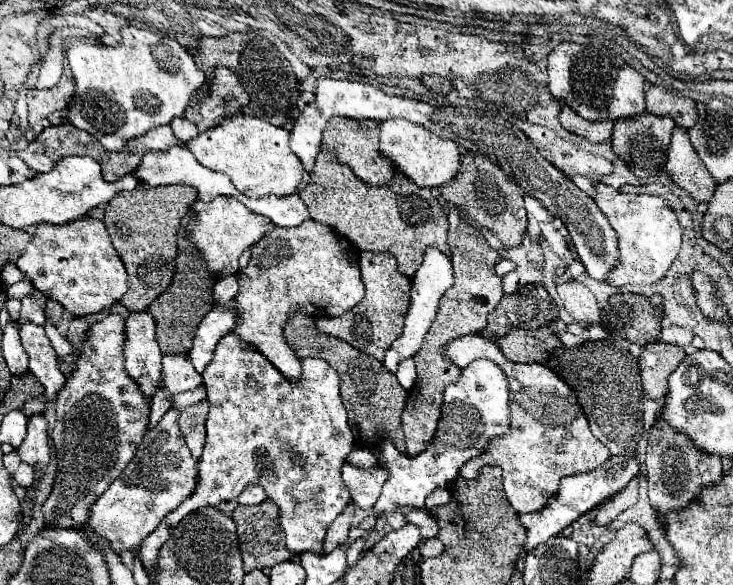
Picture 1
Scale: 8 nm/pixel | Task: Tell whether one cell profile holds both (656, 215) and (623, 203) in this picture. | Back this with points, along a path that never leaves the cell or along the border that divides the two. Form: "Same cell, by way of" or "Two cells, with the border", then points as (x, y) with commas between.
Same cell, by way of (623, 206)

